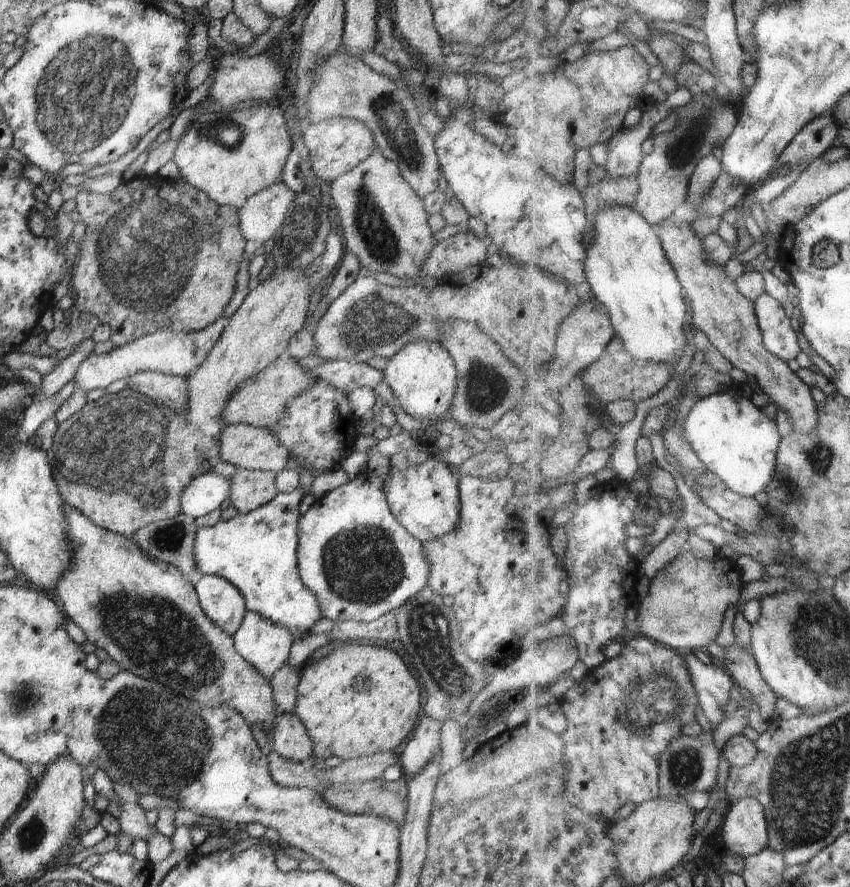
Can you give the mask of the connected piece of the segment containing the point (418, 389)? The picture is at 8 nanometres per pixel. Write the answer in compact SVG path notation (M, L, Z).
M418 339L407 342L383 370L385 390L406 414L418 420L441 418L448 413L455 395L457 372L455 362L439 342Z

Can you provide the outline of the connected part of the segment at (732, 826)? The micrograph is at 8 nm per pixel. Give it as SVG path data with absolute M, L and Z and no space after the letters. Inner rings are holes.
M746 797L731 803L723 820L726 850L744 859L769 847L769 820L757 798Z

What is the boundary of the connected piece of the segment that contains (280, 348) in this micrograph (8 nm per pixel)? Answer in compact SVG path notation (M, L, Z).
M294 267L274 269L266 280L251 290L240 308L229 318L229 323L198 372L186 378L189 392L184 413L175 413L138 390L127 388L87 402L76 414L60 423L54 434L54 444L46 453L52 478L63 501L96 526L126 538L131 538L150 523L171 519L180 513L179 498L184 487L194 477L213 471L220 461L219 436L224 426L221 412L227 398L245 378L253 377L274 364L280 356L286 355L289 340L304 328L307 321L310 295L311 284L309 277L304 275L304 268Z

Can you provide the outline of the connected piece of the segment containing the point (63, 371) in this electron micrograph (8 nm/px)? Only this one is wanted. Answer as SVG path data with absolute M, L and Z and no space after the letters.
M92 338L83 340L71 352L61 356L61 364L42 377L42 391L46 397L52 397L67 382L73 380L78 367L94 352L95 344Z

